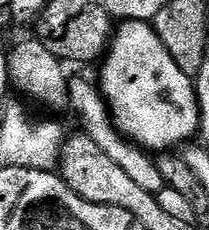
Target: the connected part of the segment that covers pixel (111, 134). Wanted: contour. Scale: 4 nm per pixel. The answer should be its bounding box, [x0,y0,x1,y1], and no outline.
[67,75,165,193]

